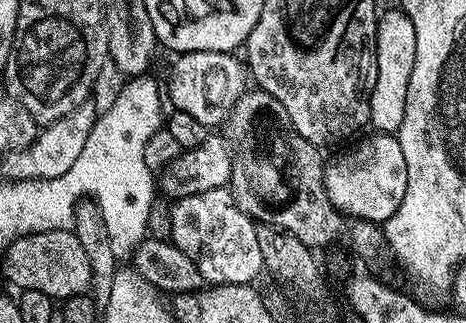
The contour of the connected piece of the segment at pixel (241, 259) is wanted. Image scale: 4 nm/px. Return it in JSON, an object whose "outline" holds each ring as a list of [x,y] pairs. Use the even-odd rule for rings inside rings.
{"outline":[[[226,187],[192,193],[171,206],[172,233],[170,239],[200,269],[207,284],[253,284],[258,274],[263,274],[259,242],[256,241],[256,223],[234,203],[234,196]]]}

